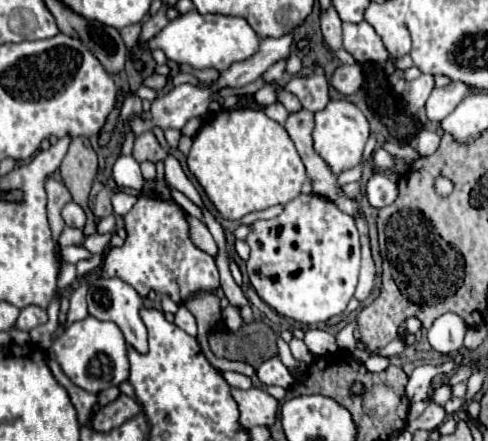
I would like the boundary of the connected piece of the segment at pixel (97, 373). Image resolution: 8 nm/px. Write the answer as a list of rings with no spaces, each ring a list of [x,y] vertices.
[[[95,316],[73,322],[59,338],[55,338],[49,348],[49,356],[55,356],[63,372],[91,394],[97,394],[109,386],[119,386],[127,380],[127,346],[123,332],[115,322],[97,320]]]

